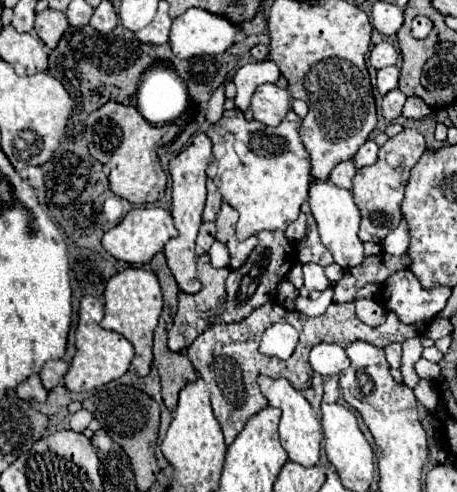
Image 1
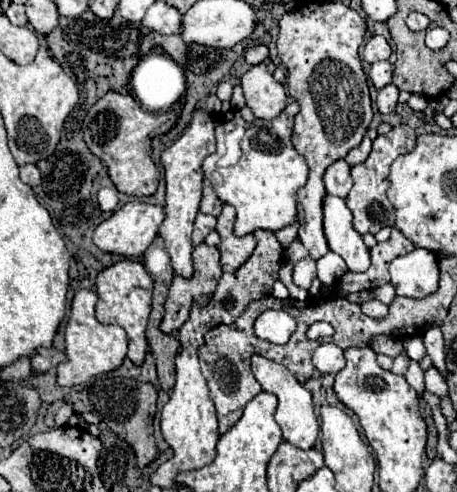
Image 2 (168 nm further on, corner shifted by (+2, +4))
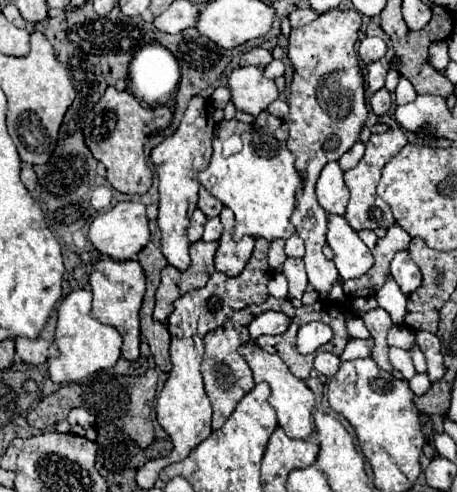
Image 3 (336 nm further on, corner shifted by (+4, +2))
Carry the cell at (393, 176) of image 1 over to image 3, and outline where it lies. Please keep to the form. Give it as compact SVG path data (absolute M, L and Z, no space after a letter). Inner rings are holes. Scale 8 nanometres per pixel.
M392 128L384 134L372 134L368 144L366 144L366 154L364 158L348 172L344 172L344 182L350 190L350 202L346 208L346 220L348 224L360 232L360 230L376 230L376 228L390 228L394 224L394 216L390 212L390 206L384 206L384 202L376 194L376 184L380 180L380 172L384 164L394 158L404 146L408 144L408 138L402 128ZM380 202L380 204L378 204Z

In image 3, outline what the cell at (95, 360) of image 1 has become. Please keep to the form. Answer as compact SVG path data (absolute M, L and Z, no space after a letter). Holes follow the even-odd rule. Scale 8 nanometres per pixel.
M74 290L70 296L66 296L58 308L58 324L56 324L56 346L60 350L58 358L48 360L48 374L50 380L56 384L64 382L76 382L82 380L88 374L94 374L98 370L112 368L122 350L122 336L116 328L104 326L98 320L90 316L92 308L92 292L90 290Z

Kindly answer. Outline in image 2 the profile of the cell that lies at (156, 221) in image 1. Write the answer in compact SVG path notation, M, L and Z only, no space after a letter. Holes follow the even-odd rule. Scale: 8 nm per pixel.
M138 200L126 202L110 218L106 218L102 224L98 224L98 228L94 230L94 244L100 250L110 252L110 254L140 258L144 254L144 250L152 244L154 236L158 234L158 226L162 224L162 220L164 220L164 210L160 206L138 202Z

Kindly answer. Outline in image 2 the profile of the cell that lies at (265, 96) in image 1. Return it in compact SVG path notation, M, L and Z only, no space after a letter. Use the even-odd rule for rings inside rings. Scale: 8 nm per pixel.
M266 64L252 66L242 78L240 86L244 90L246 106L256 118L274 120L286 106L284 86L278 84L272 74L266 70Z

